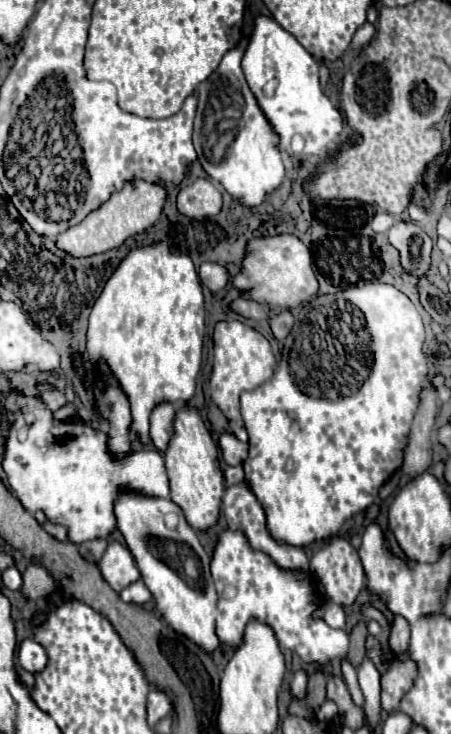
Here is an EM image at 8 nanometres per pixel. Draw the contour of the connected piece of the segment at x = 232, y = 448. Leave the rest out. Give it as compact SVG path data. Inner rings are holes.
M223 434L219 438L219 448L221 448L221 456L227 464L231 466L237 466L237 464L243 464L245 458L249 454L249 445L245 442L239 442L235 438L235 434Z

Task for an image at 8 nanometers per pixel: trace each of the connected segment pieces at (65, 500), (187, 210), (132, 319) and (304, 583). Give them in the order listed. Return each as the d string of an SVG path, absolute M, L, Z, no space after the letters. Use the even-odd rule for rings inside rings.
M11 394L9 408L15 412L15 424L9 428L3 470L9 476L11 490L21 500L27 512L43 510L51 522L67 526L69 542L81 544L85 540L105 538L111 534L111 530L115 528L113 500L121 488L131 488L135 492L143 492L159 498L169 496L169 480L165 474L161 454L157 450L135 450L127 454L123 460L115 460L115 456L111 456L107 450L105 432L95 430L93 426L81 420L55 422L51 418L51 410L41 400L27 398L23 394Z
M197 178L193 184L181 188L177 196L177 208L189 218L215 216L221 210L221 192L211 180Z
M165 240L131 248L111 278L105 282L101 296L93 304L87 330L87 358L91 362L97 358L105 358L109 362L115 378L129 396L133 414L131 430L141 438L141 442L149 442L149 414L159 402L185 404L195 394L205 334L203 304L203 286L193 260L187 254L175 254Z
M225 528L217 544L213 548L213 558L211 558L211 576L217 588L217 638L223 646L227 648L239 648L243 642L243 632L251 620L263 622L271 626L275 632L275 638L281 646L281 650L291 650L297 654L305 664L319 664L325 666L335 658L343 658L347 652L342 646L349 646L348 633L345 630L329 628L325 620L315 618L313 612L319 608L319 594L315 588L315 582L311 580L311 574L307 572L295 572L295 570L283 570L271 558L259 550L253 550L251 544L247 542L247 536L243 530L229 530Z

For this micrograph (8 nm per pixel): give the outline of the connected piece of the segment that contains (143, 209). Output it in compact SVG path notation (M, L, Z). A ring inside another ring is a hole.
M139 178L127 182L123 190L111 194L111 198L99 208L93 210L81 224L71 226L67 232L57 236L57 246L69 252L71 256L93 256L121 246L129 236L135 236L155 224L167 202L167 188L163 184L149 184Z

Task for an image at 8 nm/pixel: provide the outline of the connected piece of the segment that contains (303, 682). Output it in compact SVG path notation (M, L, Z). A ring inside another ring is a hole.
M301 670L301 672L295 672L293 676L293 682L291 682L291 692L295 698L303 698L305 696L305 690L307 690L307 674Z

